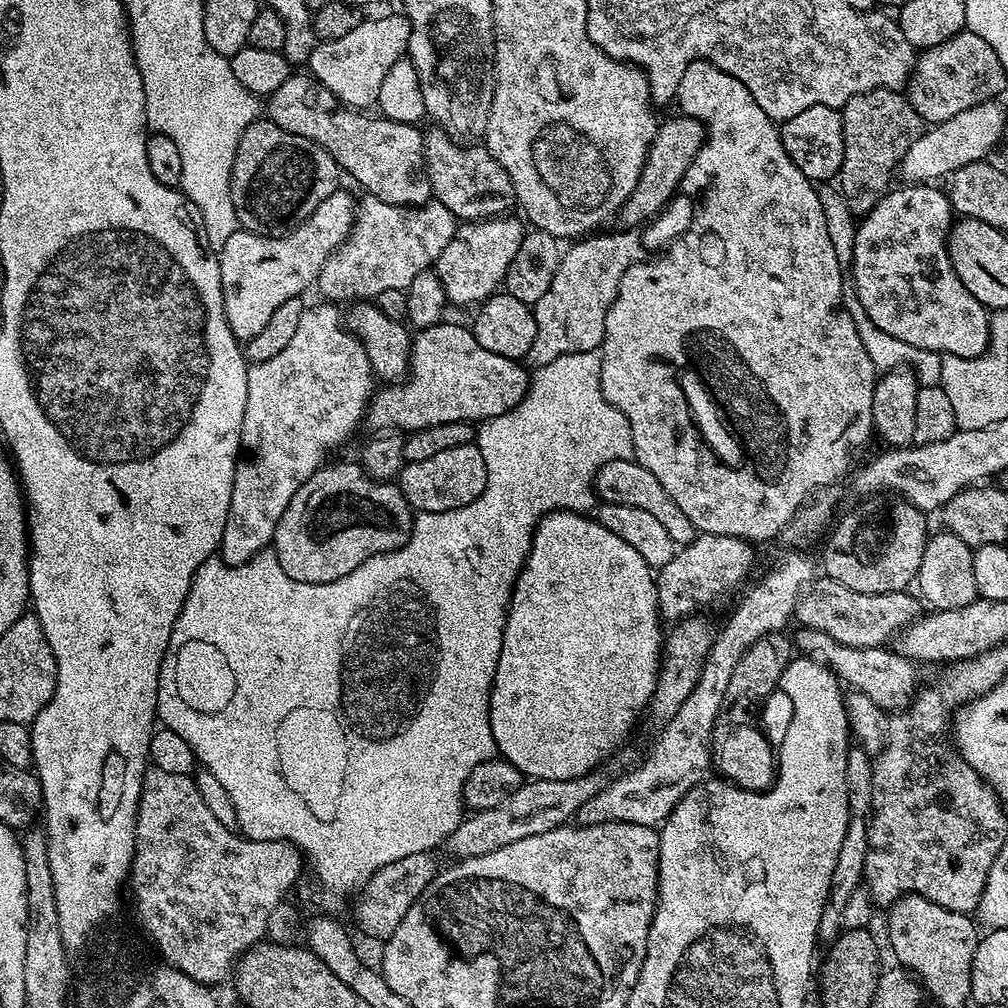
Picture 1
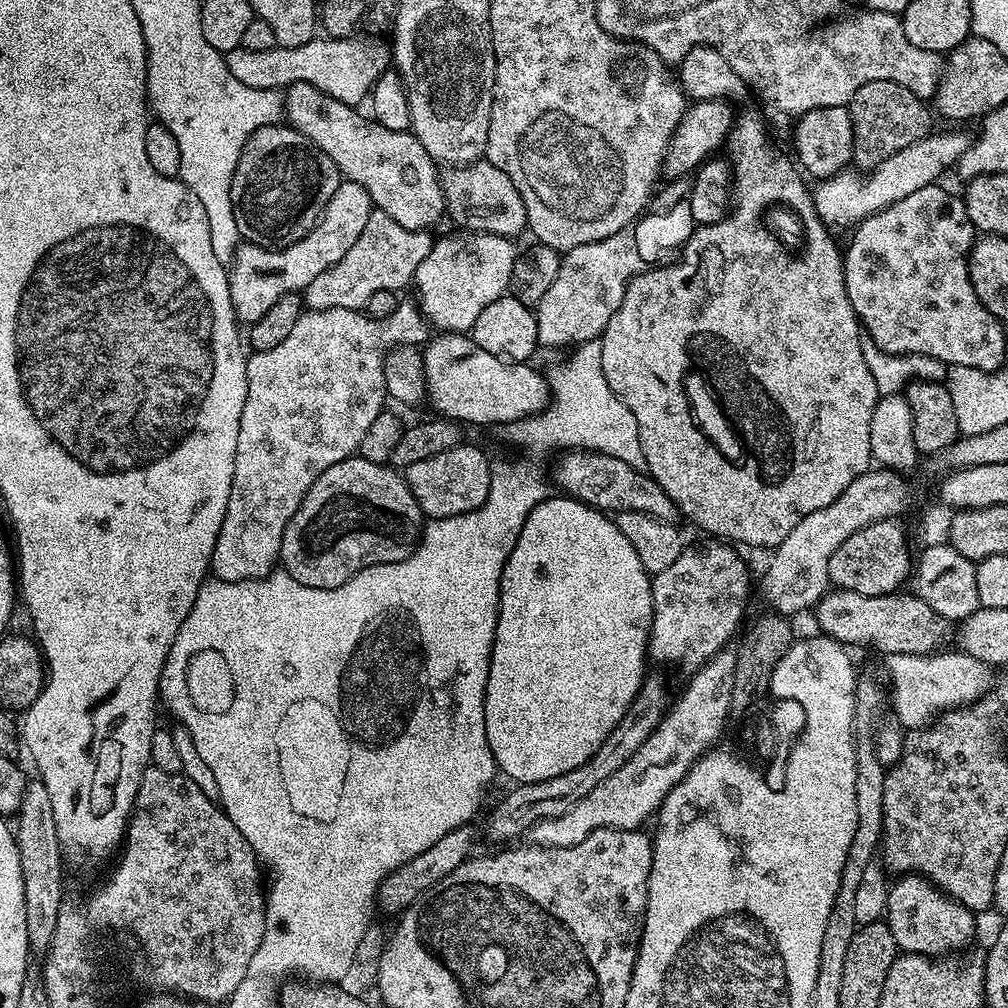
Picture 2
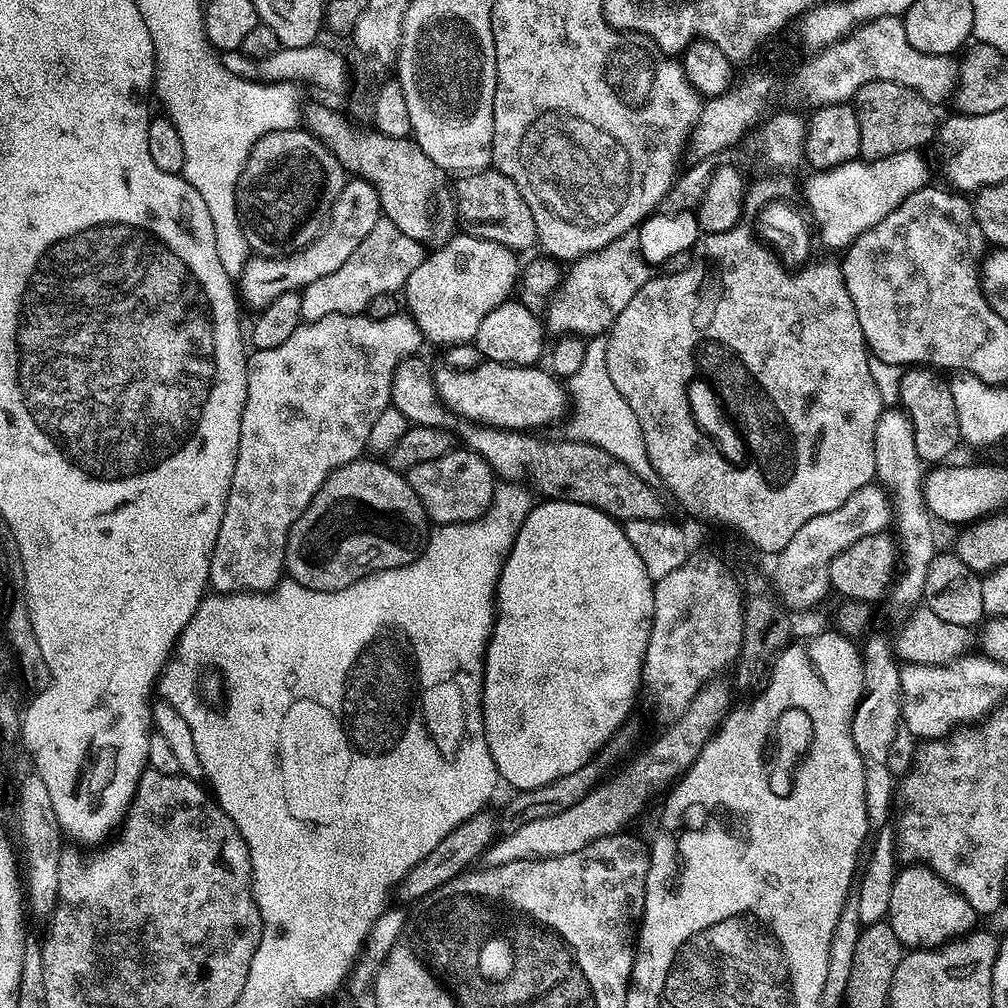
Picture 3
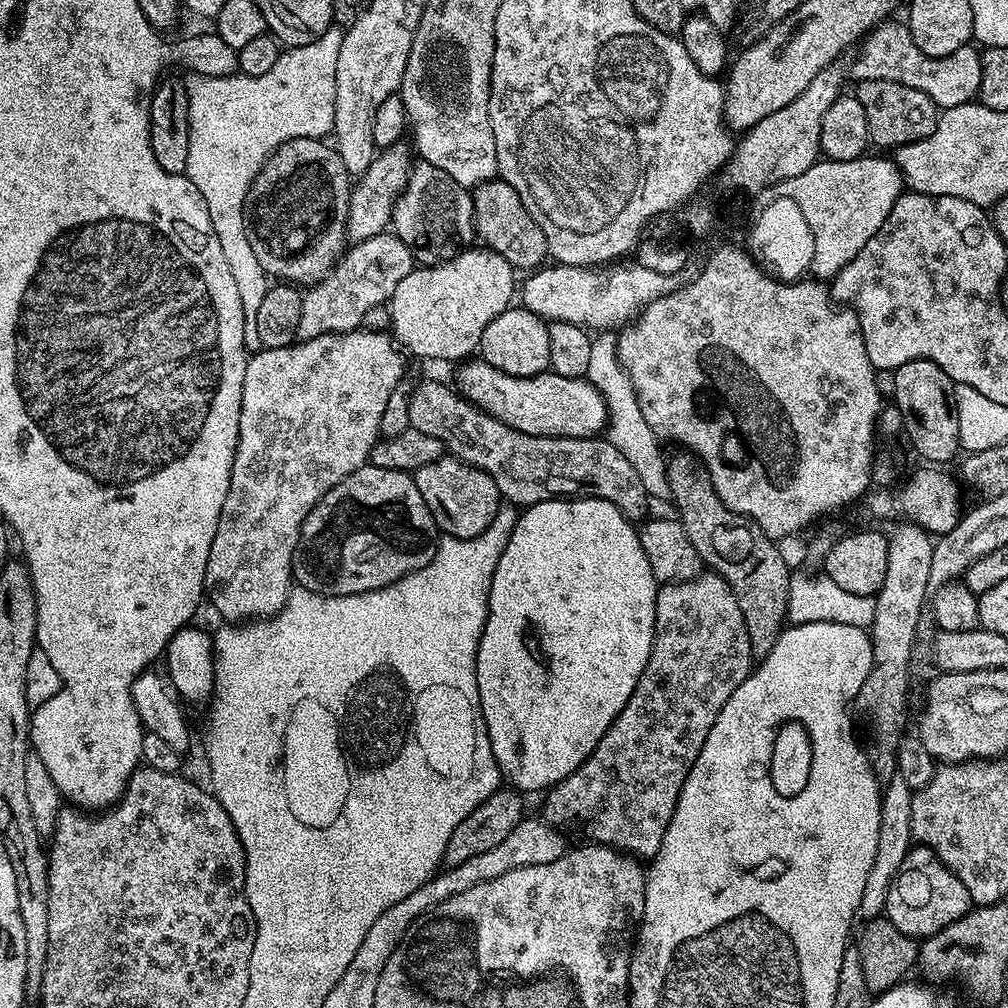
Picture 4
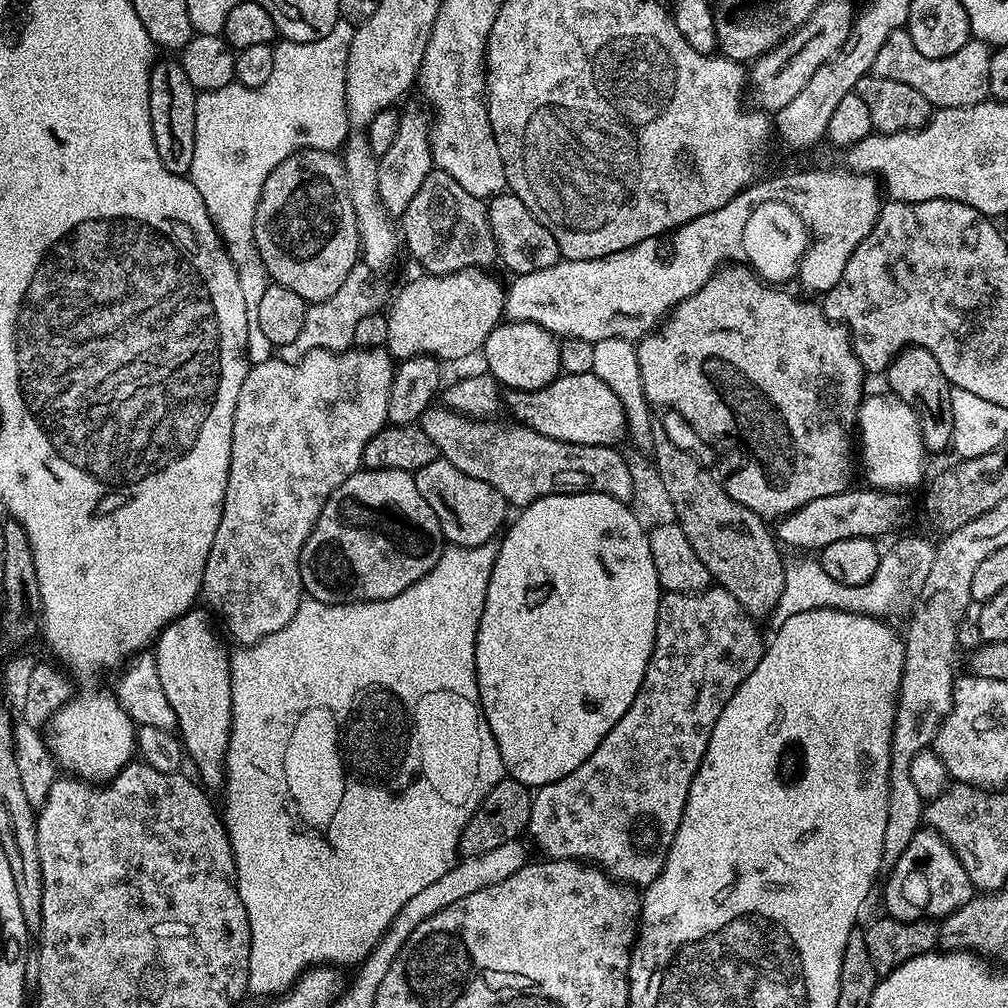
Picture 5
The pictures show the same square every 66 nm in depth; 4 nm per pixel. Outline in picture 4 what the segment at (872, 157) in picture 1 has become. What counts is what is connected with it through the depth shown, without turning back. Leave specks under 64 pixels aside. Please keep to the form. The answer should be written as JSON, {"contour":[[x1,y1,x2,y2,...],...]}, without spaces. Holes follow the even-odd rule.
{"contour":[[862,80,855,87,854,95,858,102,862,102,862,110,866,110,868,139,875,147,877,144,880,148,895,150,934,134,938,109,934,101,922,94,922,90,885,80]]}

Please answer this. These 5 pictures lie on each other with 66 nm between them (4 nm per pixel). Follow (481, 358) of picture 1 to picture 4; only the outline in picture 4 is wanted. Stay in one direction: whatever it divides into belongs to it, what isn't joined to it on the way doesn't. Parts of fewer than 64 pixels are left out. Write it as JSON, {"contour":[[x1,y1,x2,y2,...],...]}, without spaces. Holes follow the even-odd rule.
{"contour":[[483,362,477,365,476,380,462,388,463,395,498,422,535,436,599,437,605,431,608,407,600,391,586,378,564,378,551,370,537,376,511,376]]}

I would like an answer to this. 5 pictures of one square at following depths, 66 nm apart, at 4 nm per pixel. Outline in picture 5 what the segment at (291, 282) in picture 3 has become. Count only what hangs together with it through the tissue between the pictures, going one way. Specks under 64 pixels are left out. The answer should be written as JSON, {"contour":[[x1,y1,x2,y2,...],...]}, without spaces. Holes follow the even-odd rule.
{"contour":[[423,103,412,104,400,112,398,134,386,154,378,157,378,178,380,179,380,199,386,202,389,216,399,218,404,215,406,206,414,202,414,194,422,190,422,182,434,171,432,163,432,120]]}

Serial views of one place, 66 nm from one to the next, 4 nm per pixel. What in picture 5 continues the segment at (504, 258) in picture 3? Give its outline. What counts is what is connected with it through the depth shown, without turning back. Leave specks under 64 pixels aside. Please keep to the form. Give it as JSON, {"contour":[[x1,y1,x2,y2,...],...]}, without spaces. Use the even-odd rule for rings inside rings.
{"contour":[[468,268,450,275,421,275,408,283,399,292,388,317,388,343,386,350,393,359,408,359,412,356,428,355,447,362,447,360,462,360,475,351,481,351,486,338,489,337,503,319,504,298,506,295,503,283,500,284,491,273,481,269]]}

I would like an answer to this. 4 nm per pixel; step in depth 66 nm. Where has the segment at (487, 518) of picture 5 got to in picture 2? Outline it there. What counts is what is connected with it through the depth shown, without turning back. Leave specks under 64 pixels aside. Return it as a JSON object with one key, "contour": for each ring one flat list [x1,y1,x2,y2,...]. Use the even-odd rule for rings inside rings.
{"contour":[[462,442,458,446,454,446,454,450,434,454,434,458,425,458,424,461,414,462,414,466,403,469,402,475,410,486,410,494,414,494,425,517,434,520,454,518,458,514,470,514,472,510,478,510,478,506,482,506,482,502,486,502,486,494,490,494,490,482,494,468,493,465,488,465,488,456,482,449,475,448,474,445,468,443]]}

